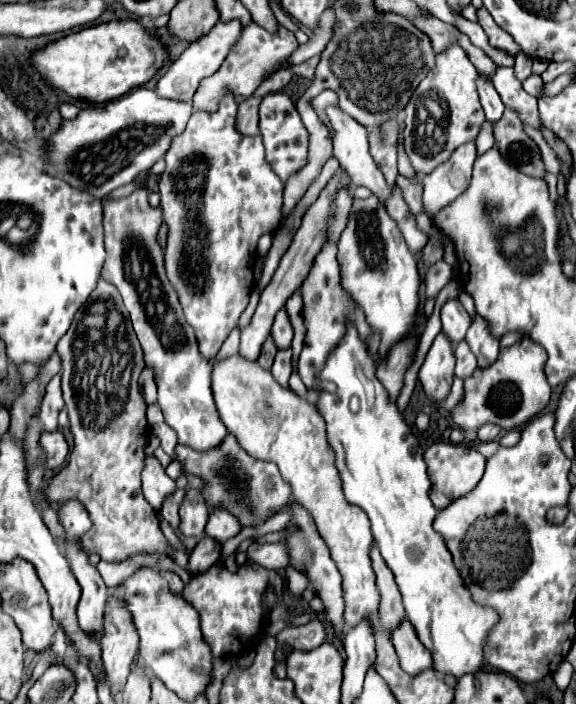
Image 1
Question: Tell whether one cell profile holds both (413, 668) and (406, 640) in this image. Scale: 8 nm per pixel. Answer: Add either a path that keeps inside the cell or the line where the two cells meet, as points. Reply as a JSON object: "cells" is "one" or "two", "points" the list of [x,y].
{"cells":"one","points":[[407,654]]}

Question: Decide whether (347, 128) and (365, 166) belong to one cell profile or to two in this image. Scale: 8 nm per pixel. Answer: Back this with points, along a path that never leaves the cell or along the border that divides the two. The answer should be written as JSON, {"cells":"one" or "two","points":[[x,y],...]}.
{"cells":"one","points":[[354,148]]}

